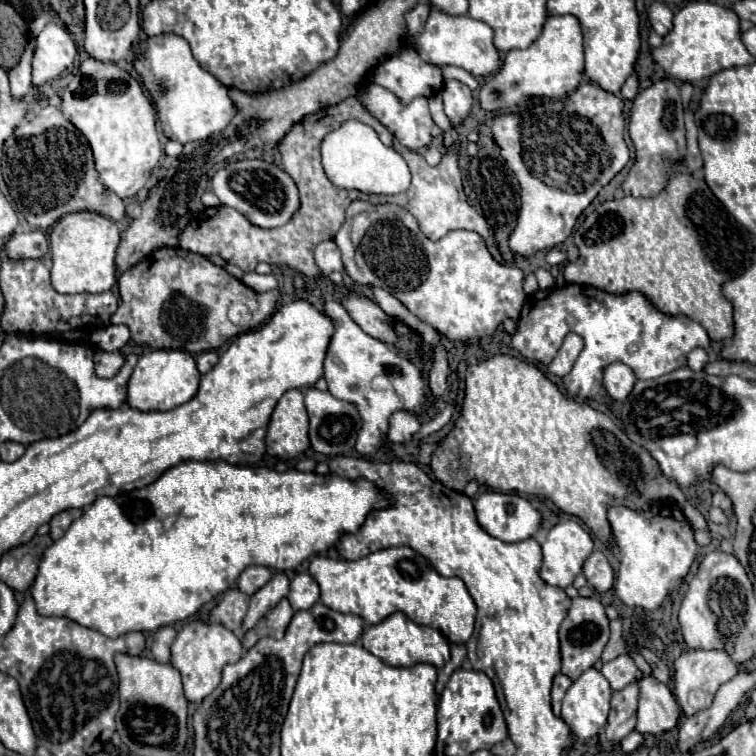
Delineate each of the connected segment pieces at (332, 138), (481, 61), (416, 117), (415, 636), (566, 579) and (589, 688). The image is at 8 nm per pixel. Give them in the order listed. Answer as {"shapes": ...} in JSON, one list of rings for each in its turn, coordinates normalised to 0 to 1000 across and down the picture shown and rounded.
{"shapes":[[[[459,159],[448,172],[435,175],[425,190],[425,206],[430,230],[451,249],[470,249],[483,257],[528,257],[544,241],[541,220],[530,204],[509,193],[493,169],[475,159]]],[[[570,11],[570,21],[562,29],[562,42],[552,50],[554,74],[575,87],[607,87],[631,103],[649,101],[663,90],[663,77],[652,61],[652,37],[623,21],[594,21]]],[[[491,108],[485,111],[480,119],[475,119],[472,130],[478,132],[478,138],[522,180],[522,185],[541,196],[541,198],[557,198],[562,193],[567,193],[570,188],[570,169],[573,169],[573,156],[567,151],[567,143],[565,143],[565,130],[554,127],[554,130],[546,130],[541,138],[533,138],[517,119]]],[[[522,810],[515,817],[509,817],[507,823],[488,828],[478,841],[478,852],[491,865],[501,868],[507,876],[512,876],[517,881],[546,881],[546,878],[562,876],[562,878],[570,878],[575,884],[586,884],[594,873],[591,844],[570,828],[557,828],[557,825],[544,823],[533,810]]],[[[750,688],[726,701],[718,717],[716,765],[724,772],[750,778],[769,757],[771,743],[784,730],[784,714],[761,688]]],[[[779,884],[750,913],[742,950],[761,974],[782,976],[803,958],[808,918],[803,897],[792,886]]]]}

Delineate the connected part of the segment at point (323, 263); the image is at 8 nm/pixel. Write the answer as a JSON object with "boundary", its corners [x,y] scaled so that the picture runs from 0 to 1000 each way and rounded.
{"boundary":[[[430,317],[417,328],[417,347],[425,354],[425,362],[433,365],[438,360],[454,360],[454,347],[451,347],[451,336],[448,328],[440,317]]]}

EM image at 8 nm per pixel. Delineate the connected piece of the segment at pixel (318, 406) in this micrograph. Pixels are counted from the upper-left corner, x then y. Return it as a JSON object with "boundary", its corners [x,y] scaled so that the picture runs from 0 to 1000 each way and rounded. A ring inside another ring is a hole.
{"boundary":[[[411,513],[403,521],[403,540],[409,545],[409,582],[417,598],[430,603],[451,603],[467,595],[472,574],[478,569],[478,550],[464,532],[454,532],[443,526],[438,519],[425,519]]]}

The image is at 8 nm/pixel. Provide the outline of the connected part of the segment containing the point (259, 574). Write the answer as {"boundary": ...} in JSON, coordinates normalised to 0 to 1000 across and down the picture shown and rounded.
{"boundary":[[[329,749],[329,751],[321,754],[313,775],[316,775],[319,783],[324,783],[327,788],[332,788],[345,775],[351,775],[351,770],[356,770],[356,765],[358,765],[356,751],[351,751],[351,749]]]}

